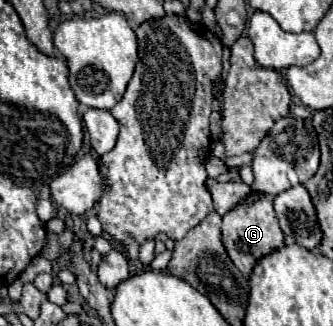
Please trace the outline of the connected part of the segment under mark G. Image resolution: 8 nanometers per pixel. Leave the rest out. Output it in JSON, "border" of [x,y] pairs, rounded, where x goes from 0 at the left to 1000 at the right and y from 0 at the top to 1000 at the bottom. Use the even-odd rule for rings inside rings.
{"border":[[[754,589],[748,607],[736,607],[736,620],[724,620],[718,632],[706,632],[700,644],[688,644],[670,663],[664,706],[670,706],[670,748],[676,748],[688,791],[724,828],[724,840],[736,840],[742,853],[754,847],[760,816],[796,779],[814,779],[820,767],[838,767],[856,748],[856,724],[838,699],[838,681],[832,681],[826,644],[820,644],[820,620],[796,595],[772,595],[772,589]]]}

